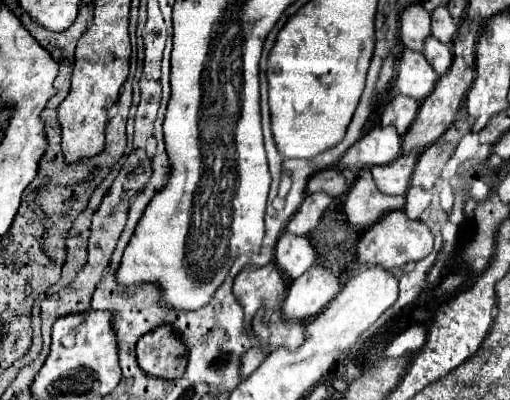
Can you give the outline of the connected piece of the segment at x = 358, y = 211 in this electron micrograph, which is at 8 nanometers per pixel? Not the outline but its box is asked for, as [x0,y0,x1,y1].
[344,170,406,228]

